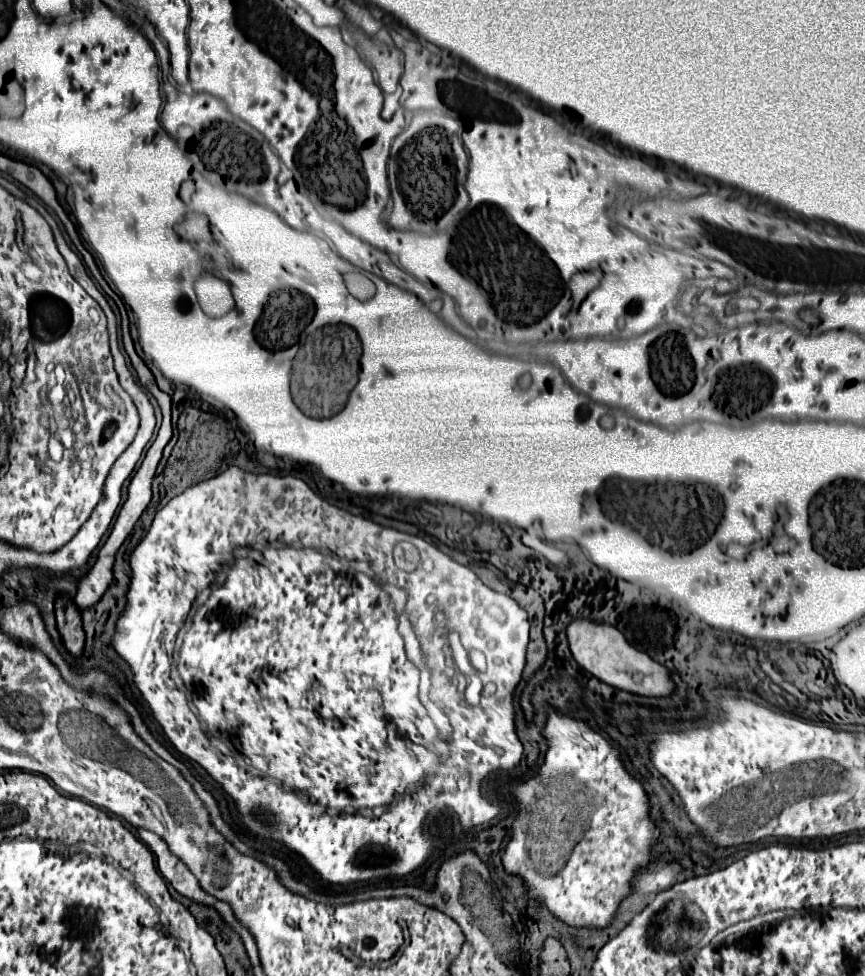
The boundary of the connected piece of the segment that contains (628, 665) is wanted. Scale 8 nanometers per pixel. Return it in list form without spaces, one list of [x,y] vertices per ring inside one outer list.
[[[576,620],[568,626],[568,642],[574,660],[594,674],[598,680],[618,688],[626,690],[630,694],[638,696],[650,696],[650,698],[666,698],[674,692],[674,682],[670,678],[670,670],[656,660],[652,660],[646,652],[636,650],[626,642],[622,632],[618,632],[614,626],[608,624],[596,624],[590,620]]]

